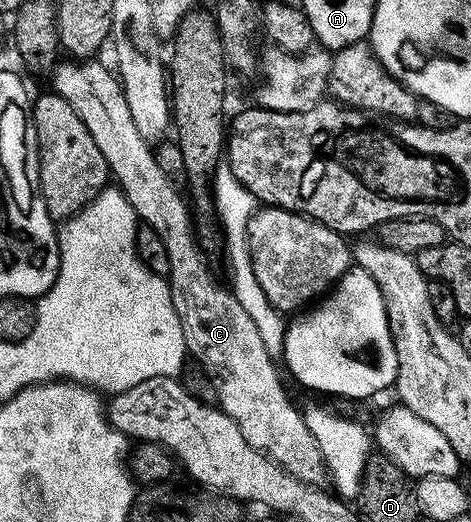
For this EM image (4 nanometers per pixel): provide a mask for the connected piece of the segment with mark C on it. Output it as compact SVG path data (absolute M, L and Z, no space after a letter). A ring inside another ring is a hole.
M59 62L55 65L54 91L65 97L69 106L73 106L73 110L77 110L89 134L93 134L93 142L97 142L110 175L114 179L115 176L119 179L117 187L133 206L136 217L142 223L153 226L153 230L157 230L157 235L161 237L161 242L165 242L165 254L169 254L169 283L171 283L169 299L173 302L175 316L179 319L178 335L181 337L182 347L186 351L188 348L191 351L190 359L202 365L207 372L219 392L218 407L223 409L226 416L233 418L233 422L237 422L245 442L249 442L253 450L262 452L264 456L269 457L275 464L281 465L298 480L316 486L322 485L324 483L322 480L325 480L325 469L323 455L317 446L317 438L313 438L309 426L305 426L302 411L298 407L295 409L290 394L283 389L283 380L275 369L276 357L267 349L265 342L261 342L261 334L257 330L257 325L253 323L253 318L249 318L245 306L241 306L241 302L226 283L218 284L215 281L215 276L207 265L208 257L195 239L192 209L185 196L183 201L183 196L179 193L182 191L167 177L165 170L161 170L152 145L145 138L141 138L141 133L137 131L133 114L129 114L129 102L125 102L123 85L120 84L118 75L110 67L107 69L105 65L95 64L96 62L69 63L71 64Z

